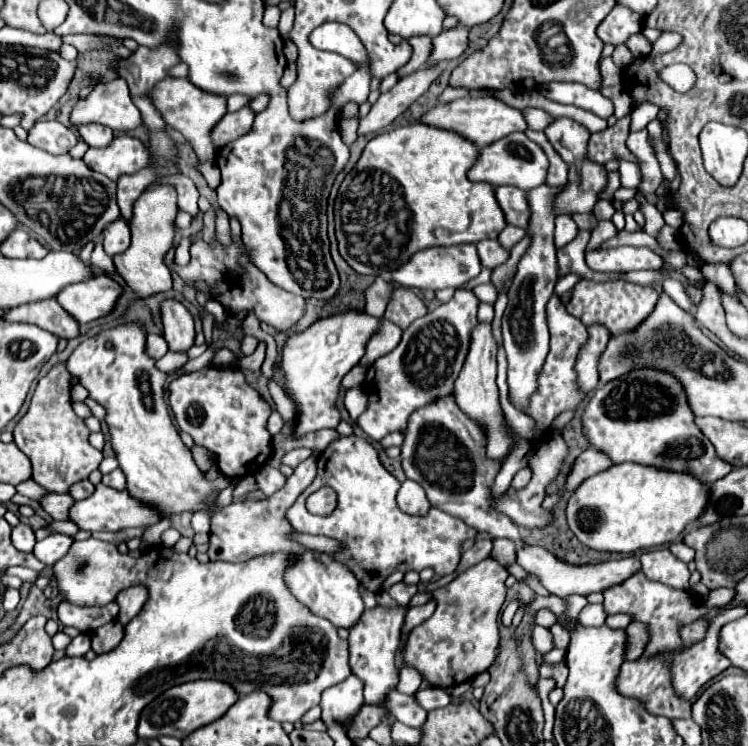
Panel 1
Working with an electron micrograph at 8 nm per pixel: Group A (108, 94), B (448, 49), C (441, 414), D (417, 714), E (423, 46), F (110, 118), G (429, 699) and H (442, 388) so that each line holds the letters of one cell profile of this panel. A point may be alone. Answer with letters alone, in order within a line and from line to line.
A F
B
C
D
E
G
H

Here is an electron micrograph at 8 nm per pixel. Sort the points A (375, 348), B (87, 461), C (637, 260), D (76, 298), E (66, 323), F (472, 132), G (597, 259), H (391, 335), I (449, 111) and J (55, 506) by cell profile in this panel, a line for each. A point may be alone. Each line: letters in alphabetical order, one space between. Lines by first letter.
A H
B
C G
D
E
F I
J

